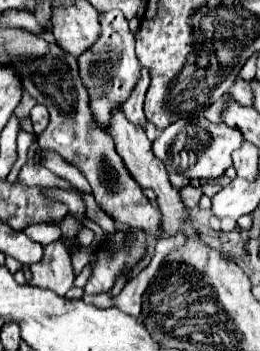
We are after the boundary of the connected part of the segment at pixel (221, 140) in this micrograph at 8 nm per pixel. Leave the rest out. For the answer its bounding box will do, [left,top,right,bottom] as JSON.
[154,117,244,179]

